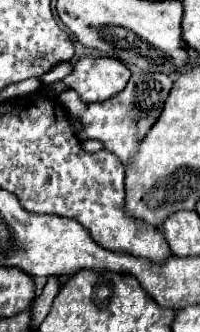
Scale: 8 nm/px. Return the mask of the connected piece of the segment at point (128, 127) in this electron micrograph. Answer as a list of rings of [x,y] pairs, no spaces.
[[[134,73],[124,91],[114,95],[114,99],[106,99],[102,103],[84,103],[76,91],[68,89],[60,95],[60,103],[68,111],[70,117],[80,121],[80,139],[100,139],[104,149],[112,151],[124,165],[138,151],[140,139],[148,133],[148,129],[158,119],[168,93],[172,89],[172,79],[164,73]]]

